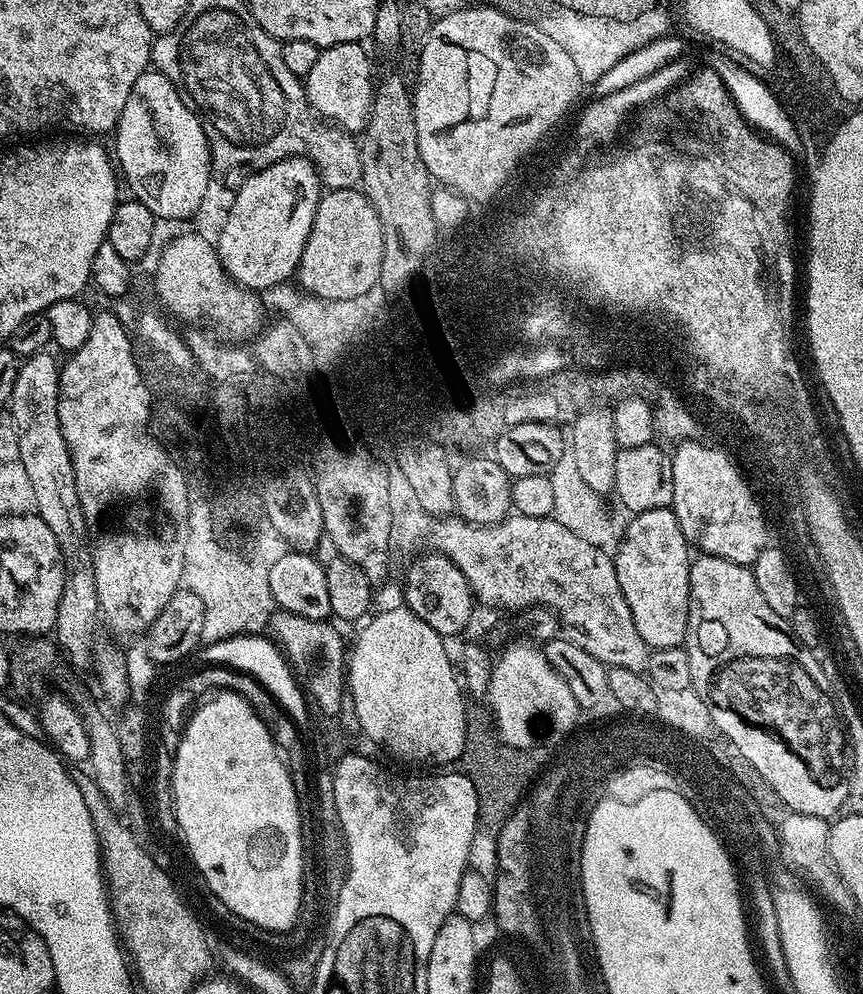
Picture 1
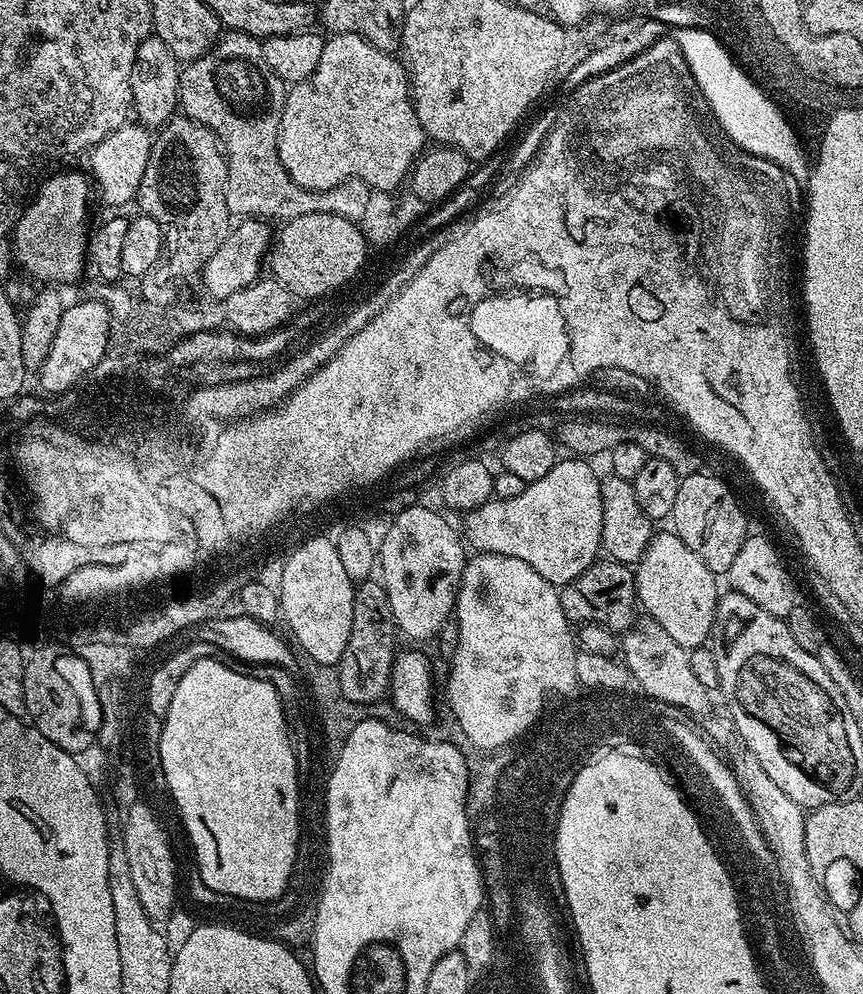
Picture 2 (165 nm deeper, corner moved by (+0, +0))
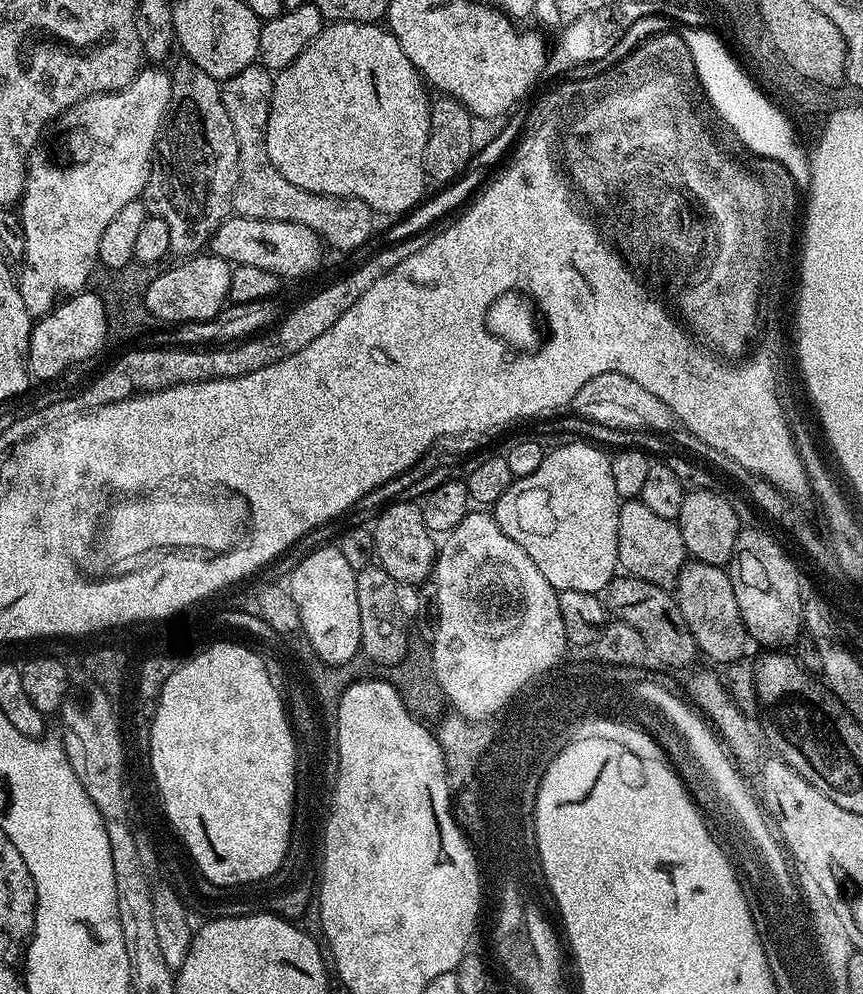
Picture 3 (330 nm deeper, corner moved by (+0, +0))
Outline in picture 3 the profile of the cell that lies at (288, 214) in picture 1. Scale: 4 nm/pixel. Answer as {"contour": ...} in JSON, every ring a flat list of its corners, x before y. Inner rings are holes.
{"contour":[[197,254,178,264,177,268,168,268,161,276,153,275,149,279,143,297,153,317,157,321,169,320,170,325,177,326,219,315,228,300,233,265,211,254]]}

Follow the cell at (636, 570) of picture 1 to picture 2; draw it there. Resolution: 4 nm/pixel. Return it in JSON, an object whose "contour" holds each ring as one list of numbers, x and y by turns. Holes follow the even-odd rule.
{"contour":[[657,531,653,535,635,565,634,575,639,607,643,611,645,608,648,611,645,613,658,622,658,626,678,642,678,646,686,650,699,648,707,641,704,640,707,636,709,639,713,635,718,599,717,573,711,572,706,562,702,562,702,558,698,558,698,554,694,554,694,550,690,550,690,546,686,546,675,532]]}

